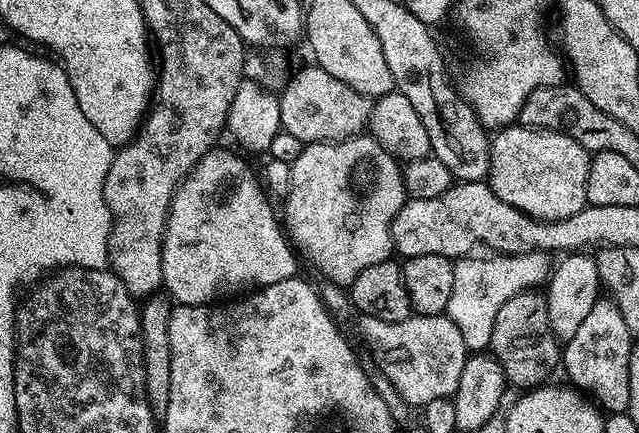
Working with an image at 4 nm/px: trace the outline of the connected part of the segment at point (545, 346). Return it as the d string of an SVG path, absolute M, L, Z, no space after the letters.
M526 291L507 299L495 315L495 327L489 340L491 353L502 367L502 373L510 386L518 385L518 390L536 389L546 384L553 372L558 372L563 361L563 349L551 331L545 293Z

